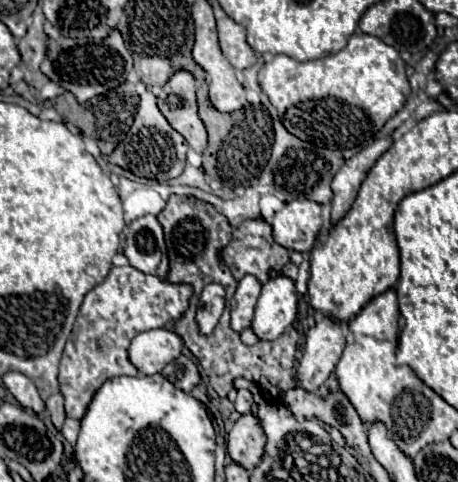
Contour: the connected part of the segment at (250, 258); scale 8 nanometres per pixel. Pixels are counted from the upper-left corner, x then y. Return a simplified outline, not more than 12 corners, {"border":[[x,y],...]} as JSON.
{"border":[[260,219],[244,221],[222,251],[240,281],[254,275],[266,283],[280,271],[288,249]]}

